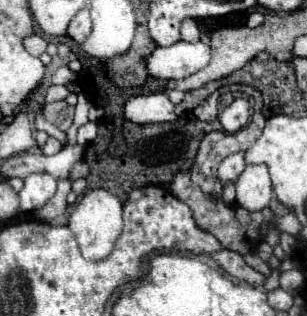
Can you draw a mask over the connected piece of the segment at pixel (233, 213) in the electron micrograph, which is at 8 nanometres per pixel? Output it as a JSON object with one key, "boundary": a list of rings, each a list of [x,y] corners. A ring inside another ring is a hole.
{"boundary":[[[180,172],[180,174],[176,174],[176,178],[174,178],[172,184],[170,184],[170,192],[172,192],[178,200],[182,200],[184,204],[190,206],[190,210],[194,212],[194,220],[196,220],[196,224],[198,224],[202,230],[214,234],[214,236],[222,242],[224,248],[234,250],[234,252],[238,252],[238,254],[246,254],[248,250],[252,250],[252,248],[258,244],[262,222],[266,222],[266,220],[270,220],[270,218],[274,216],[270,208],[266,208],[266,210],[262,210],[262,212],[248,212],[248,210],[244,210],[244,208],[240,208],[240,206],[226,206],[222,200],[212,200],[210,196],[206,196],[206,194],[190,180],[190,172]]]}

